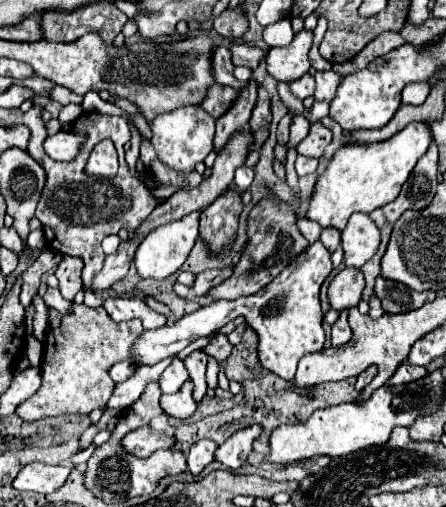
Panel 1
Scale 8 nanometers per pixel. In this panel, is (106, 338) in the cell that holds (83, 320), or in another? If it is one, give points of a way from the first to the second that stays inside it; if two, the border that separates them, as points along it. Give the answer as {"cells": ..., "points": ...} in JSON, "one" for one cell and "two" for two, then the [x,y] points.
{"cells":"one","points":[[92,322]]}

